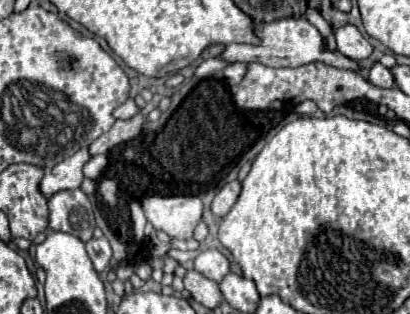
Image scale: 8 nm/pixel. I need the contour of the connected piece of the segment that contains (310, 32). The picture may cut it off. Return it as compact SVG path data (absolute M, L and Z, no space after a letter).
M283 18L283 20L275 20L271 24L263 24L259 28L259 38L261 38L259 46L251 46L251 44L227 46L225 52L221 54L221 58L229 60L229 62L259 62L259 64L273 66L273 68L323 62L323 64L335 66L339 70L355 70L355 72L359 70L355 60L339 54L339 50L329 50L329 46L323 44L323 36L319 34L319 30L313 24L309 24L305 18Z

